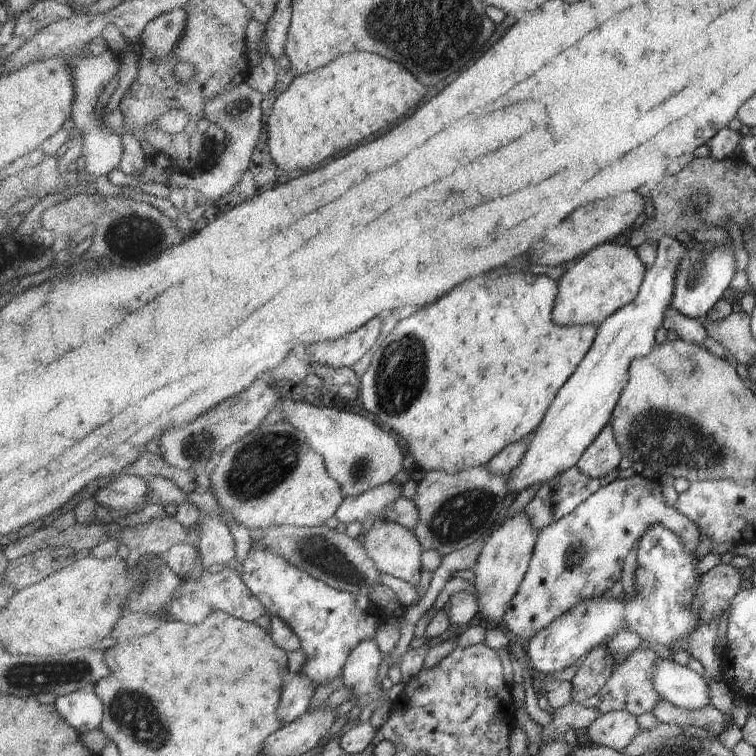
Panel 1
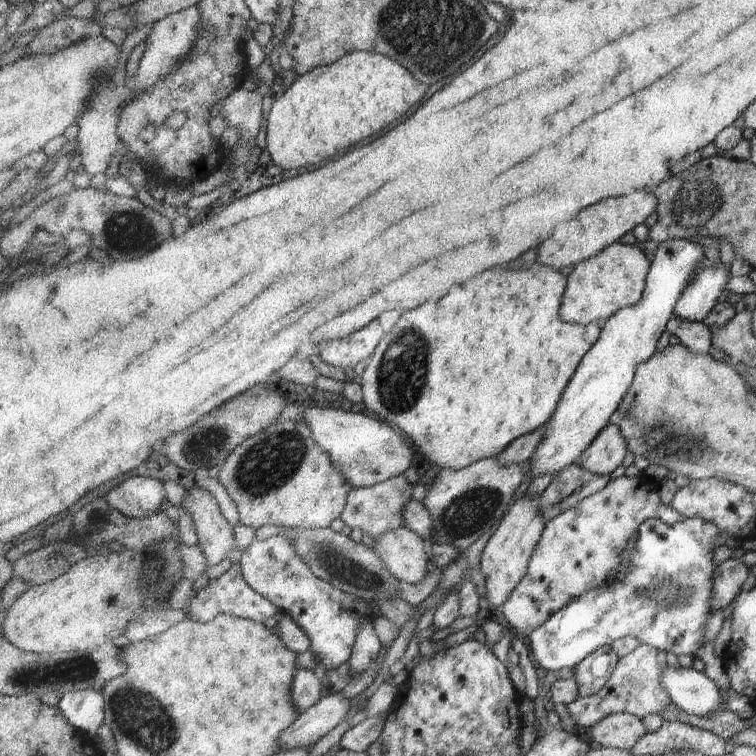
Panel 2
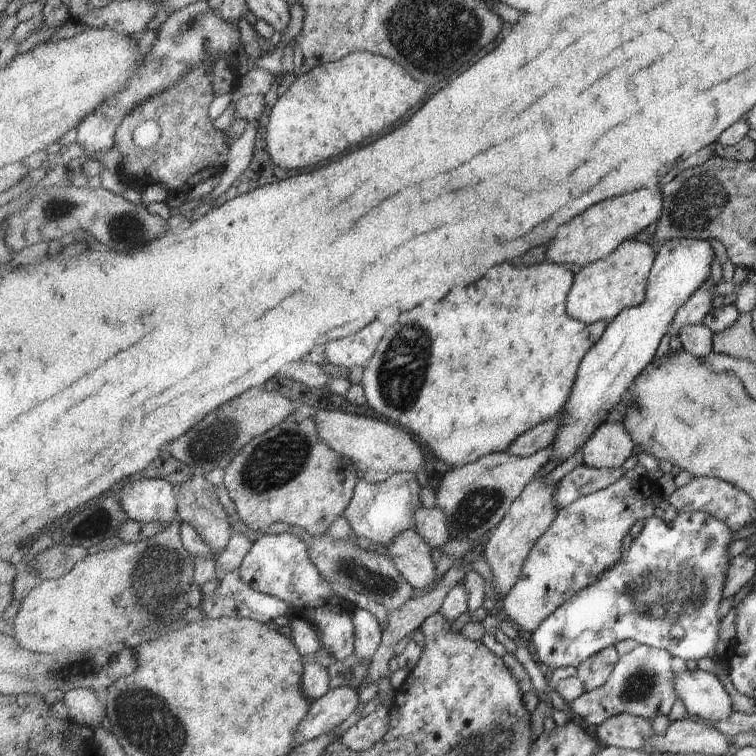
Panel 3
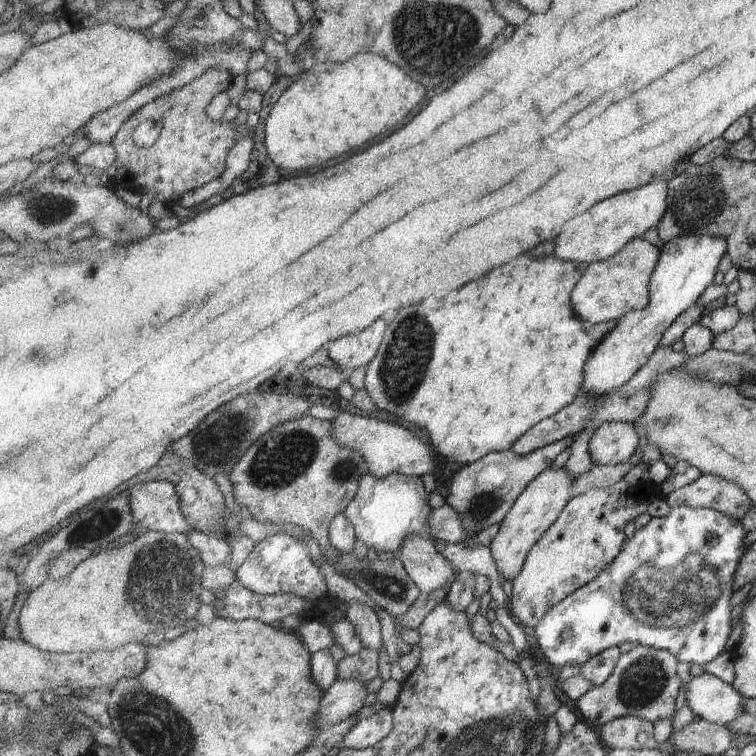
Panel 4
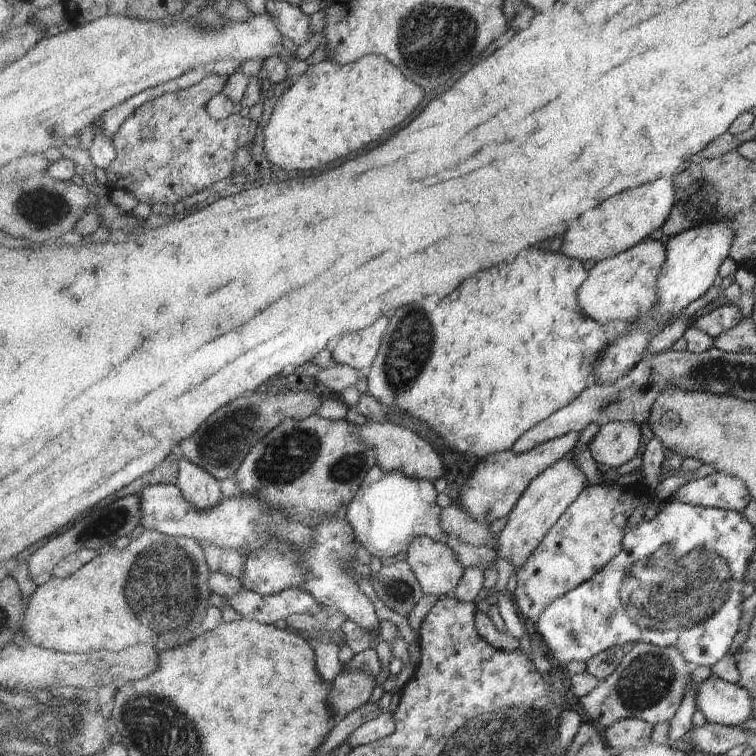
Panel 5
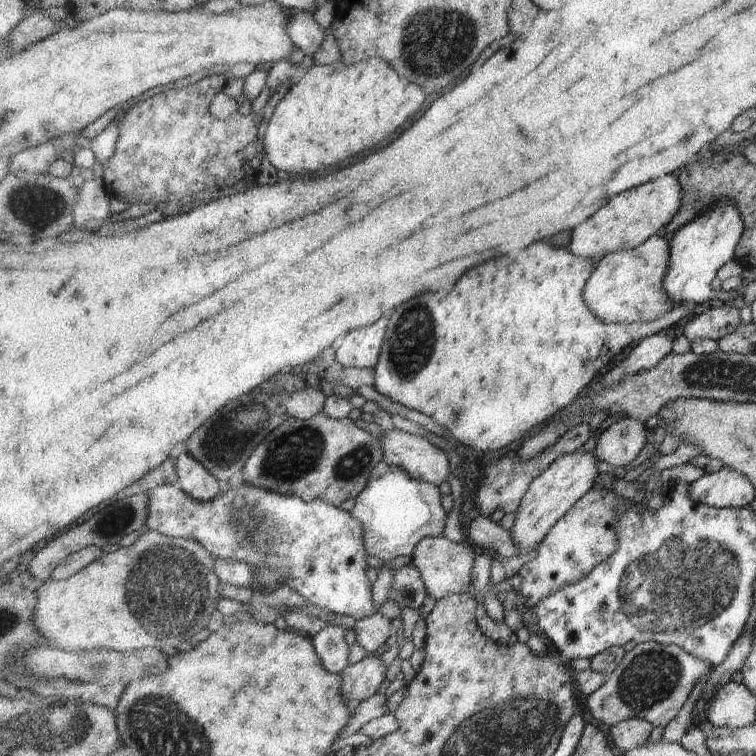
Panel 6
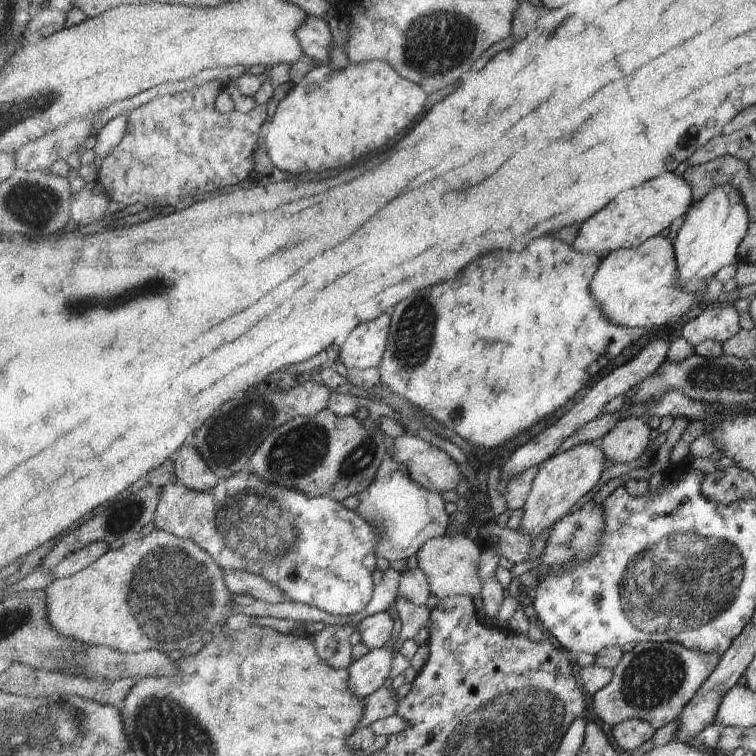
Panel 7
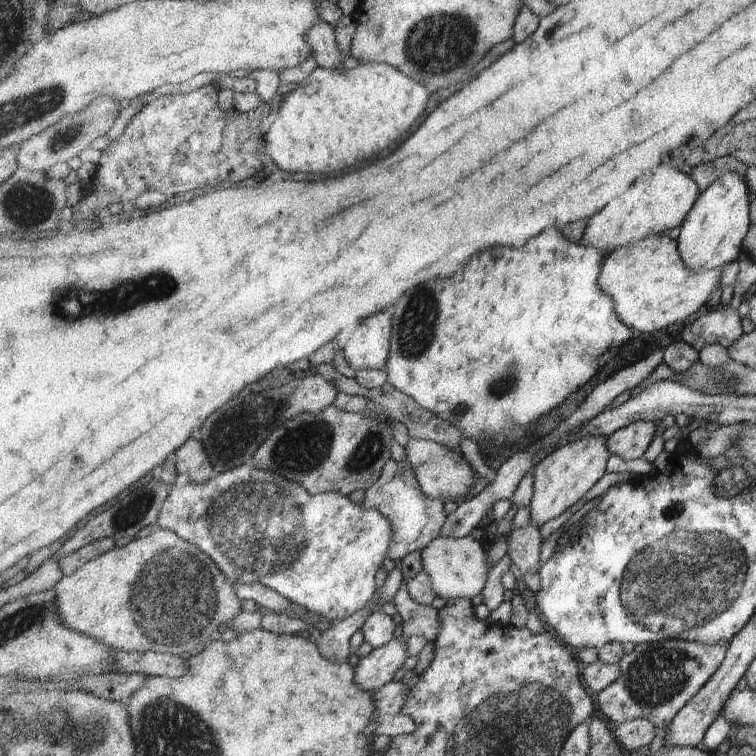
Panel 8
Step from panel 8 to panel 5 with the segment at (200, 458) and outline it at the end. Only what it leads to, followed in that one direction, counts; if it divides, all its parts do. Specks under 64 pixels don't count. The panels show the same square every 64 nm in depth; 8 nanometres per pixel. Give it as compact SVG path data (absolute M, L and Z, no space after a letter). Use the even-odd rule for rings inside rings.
M185 458L180 459L179 466L179 480L176 485L197 512L215 508L223 502L220 479Z

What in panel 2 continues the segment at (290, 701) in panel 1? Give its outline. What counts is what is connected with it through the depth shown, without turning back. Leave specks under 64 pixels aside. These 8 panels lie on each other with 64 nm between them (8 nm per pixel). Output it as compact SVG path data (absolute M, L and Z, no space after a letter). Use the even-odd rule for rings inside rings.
M301 669L293 678L292 699L297 706L299 714L315 706L321 700L323 694L323 682L321 682L320 671L317 669Z

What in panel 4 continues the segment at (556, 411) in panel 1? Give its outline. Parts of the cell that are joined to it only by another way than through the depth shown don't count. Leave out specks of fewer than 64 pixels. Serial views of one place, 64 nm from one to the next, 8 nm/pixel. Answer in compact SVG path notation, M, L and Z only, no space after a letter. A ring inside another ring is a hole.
M693 234L678 236L660 247L662 254L652 274L652 299L648 307L629 311L617 321L617 326L605 336L585 365L583 394L593 395L593 400L605 400L605 396L623 388L652 359L660 347L661 339L676 322L677 316L685 308L691 307L703 290L712 284L717 264L727 251L725 240Z

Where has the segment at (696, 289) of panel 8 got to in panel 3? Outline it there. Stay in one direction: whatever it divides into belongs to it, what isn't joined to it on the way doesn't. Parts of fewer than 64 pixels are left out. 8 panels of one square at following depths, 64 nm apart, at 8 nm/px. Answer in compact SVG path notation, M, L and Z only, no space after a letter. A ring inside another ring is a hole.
M632 239L625 241L607 258L581 267L575 274L573 288L569 290L569 314L585 324L612 321L625 309L641 306L648 295L648 280L657 252L649 244Z

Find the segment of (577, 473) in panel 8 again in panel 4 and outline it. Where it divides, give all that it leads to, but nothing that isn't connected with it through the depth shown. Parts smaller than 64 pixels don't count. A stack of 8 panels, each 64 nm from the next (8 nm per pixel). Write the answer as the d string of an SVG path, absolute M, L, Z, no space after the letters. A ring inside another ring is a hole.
M561 462L557 465L558 469L547 469L542 472L525 489L525 492L519 496L514 504L512 511L505 517L504 522L500 524L499 531L489 544L503 581L514 582L517 576L521 574L532 548L543 538L545 532L557 522L557 519L563 514L563 511L573 498L575 476L567 468L562 468Z

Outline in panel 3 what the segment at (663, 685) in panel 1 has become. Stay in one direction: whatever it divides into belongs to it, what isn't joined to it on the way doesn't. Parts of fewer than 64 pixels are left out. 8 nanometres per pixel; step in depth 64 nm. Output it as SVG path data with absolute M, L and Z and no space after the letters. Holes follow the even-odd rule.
M695 669L684 670L673 676L673 684L677 691L677 698L681 700L689 716L697 716L701 721L717 722L731 714L731 698L725 694L723 684L711 673Z

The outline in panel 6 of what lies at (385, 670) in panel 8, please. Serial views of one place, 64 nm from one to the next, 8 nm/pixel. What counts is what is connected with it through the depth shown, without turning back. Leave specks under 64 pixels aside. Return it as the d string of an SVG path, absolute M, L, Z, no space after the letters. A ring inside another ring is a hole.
M379 652L373 656L367 655L358 663L347 666L341 672L341 676L343 676L341 696L350 705L354 705L354 708L356 704L376 695L387 676L387 668L379 655Z

